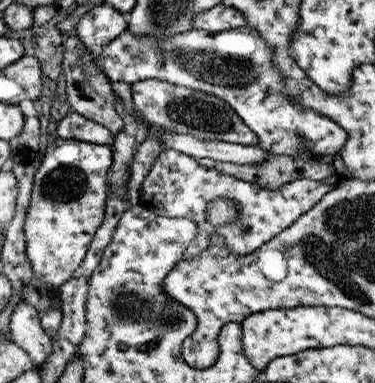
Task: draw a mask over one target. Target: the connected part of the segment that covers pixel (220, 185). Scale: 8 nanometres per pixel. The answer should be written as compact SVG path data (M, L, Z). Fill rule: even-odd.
M163 148L143 181L138 204L155 212L157 216L191 218L197 223L197 236L186 248L187 260L199 256L209 246L211 236L223 236L225 246L231 254L247 256L275 239L285 228L289 228L295 220L330 194L331 189L331 184L309 179L299 179L281 188L267 189L239 177L219 173L217 169L204 168L199 160L187 153ZM215 198L227 198L241 208L239 215L223 227L215 227L205 220L205 208Z

